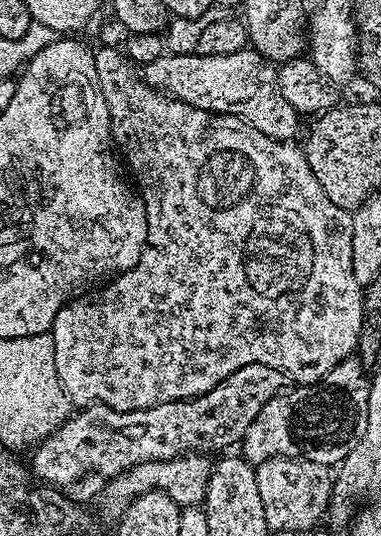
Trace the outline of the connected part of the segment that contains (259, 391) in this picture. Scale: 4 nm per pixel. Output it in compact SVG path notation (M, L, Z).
M249 365L248 367L240 367L240 371L236 371L232 375L228 375L228 379L224 379L216 387L212 387L212 391L208 391L199 397L188 397L185 401L169 401L168 403L160 403L156 407L148 407L147 409L137 409L136 411L128 411L127 413L118 413L114 409L110 409L110 479L118 476L120 473L126 473L132 467L143 465L145 461L167 461L173 457L184 457L188 453L197 453L199 451L210 451L206 449L222 449L218 451L226 451L229 445L237 446L241 442L244 431L248 431L248 427L252 423L252 419L256 419L256 415L260 415L260 407L264 407L264 403L268 403L268 399L272 399L275 395L283 392L287 388L288 378L286 374L281 373L276 367L268 367L267 365Z

